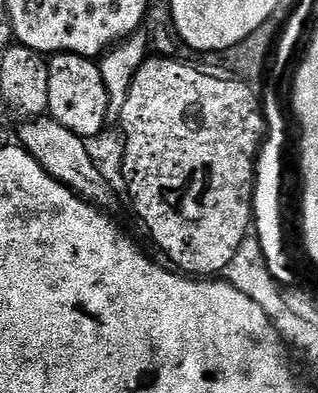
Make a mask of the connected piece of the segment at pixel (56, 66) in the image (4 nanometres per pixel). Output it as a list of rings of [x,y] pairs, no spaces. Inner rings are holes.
[[[56,53],[49,62],[48,115],[82,138],[96,137],[108,123],[108,92],[100,67],[88,57]]]

